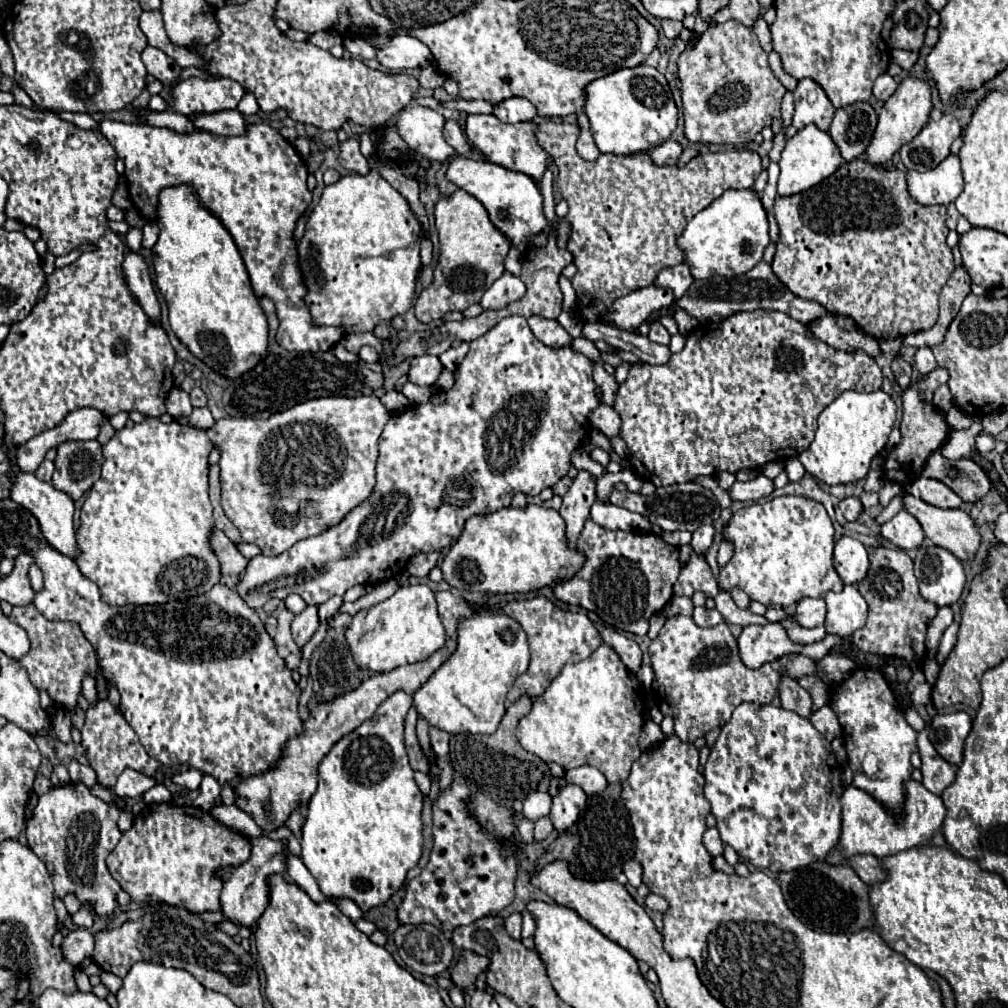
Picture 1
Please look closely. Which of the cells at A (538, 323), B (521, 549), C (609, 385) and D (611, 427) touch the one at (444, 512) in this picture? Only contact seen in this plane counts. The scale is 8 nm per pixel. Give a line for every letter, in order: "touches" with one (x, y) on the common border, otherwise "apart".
A: touches (541, 341)
B: touches (477, 515)
C: touches (592, 376)
D: touches (594, 408)

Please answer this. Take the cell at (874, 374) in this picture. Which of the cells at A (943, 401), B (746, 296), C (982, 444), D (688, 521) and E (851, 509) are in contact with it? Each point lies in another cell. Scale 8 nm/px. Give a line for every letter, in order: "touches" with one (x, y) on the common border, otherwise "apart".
A: apart
B: touches (758, 309)
C: apart
D: touches (675, 483)
E: apart

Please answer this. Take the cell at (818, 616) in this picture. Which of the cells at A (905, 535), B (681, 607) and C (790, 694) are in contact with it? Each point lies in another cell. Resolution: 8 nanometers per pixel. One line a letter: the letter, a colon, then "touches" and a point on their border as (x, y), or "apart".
A: apart
B: apart
C: apart

